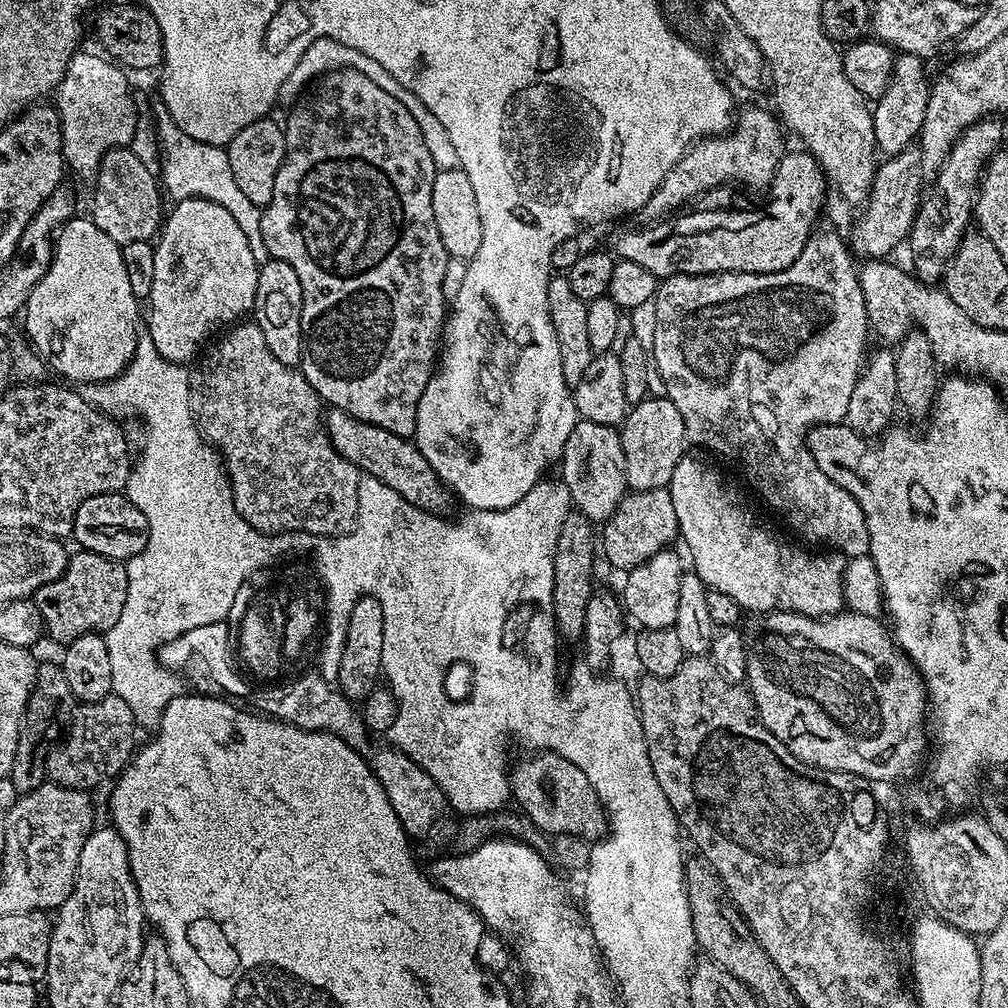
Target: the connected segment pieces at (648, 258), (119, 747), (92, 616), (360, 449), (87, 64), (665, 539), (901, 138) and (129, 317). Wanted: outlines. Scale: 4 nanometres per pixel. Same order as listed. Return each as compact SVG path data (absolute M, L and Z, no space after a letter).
M789 151L776 167L770 187L768 201L761 208L743 212L740 208L704 208L701 212L681 211L671 218L657 223L655 227L639 226L624 232L616 240L614 252L619 259L638 262L657 278L669 276L702 276L709 272L781 272L802 254L808 239L817 227L820 207L824 204L826 177L824 171L807 151Z
M115 694L81 703L73 711L62 739L48 754L47 779L62 787L85 790L115 781L137 751L136 732L138 725L130 706Z
M76 550L69 555L66 570L52 582L46 582L34 593L38 614L42 614L47 639L57 640L60 646L87 632L109 632L122 618L122 606L128 597L128 569L119 560L107 560L93 552Z
M329 407L323 422L334 450L338 450L338 454L342 454L342 458L346 458L355 468L360 469L363 475L373 476L384 482L391 490L396 490L402 498L422 511L444 514L447 513L447 508L454 504L453 493L441 484L434 474L434 466L426 462L420 448L411 439L373 424L363 424L341 408Z
M77 51L67 64L54 93L54 106L60 118L61 152L65 165L78 175L91 179L101 157L109 149L129 145L138 119L128 74L107 57L84 51Z
M667 488L629 491L614 510L612 517L603 521L602 528L602 556L604 552L609 566L617 568L620 574L631 572L639 564L654 558L654 554L675 545L672 543L677 543L680 534L678 514L674 514L674 498L670 498Z
M897 55L892 65L892 77L871 109L876 147L885 157L909 151L922 130L930 91L929 81L924 81L924 64L921 57Z
M73 218L69 220L56 233L56 239L52 246L52 261L44 277L32 288L32 292L28 296L28 303L22 309L22 317L24 316L24 332L28 335L29 340L27 340L27 343L53 373L57 372L58 375L65 376L65 378L60 378L68 382L75 382L77 385L101 384L103 380L112 380L116 377L132 360L138 339L138 331L136 332L136 307L138 307L138 301L134 290L130 290L130 277L126 274L126 262L122 262L121 245L115 244L106 234L102 234L102 230L98 230L98 226L91 218L80 219Z

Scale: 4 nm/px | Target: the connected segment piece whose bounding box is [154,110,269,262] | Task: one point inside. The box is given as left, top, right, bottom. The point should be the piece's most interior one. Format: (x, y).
(209, 165)

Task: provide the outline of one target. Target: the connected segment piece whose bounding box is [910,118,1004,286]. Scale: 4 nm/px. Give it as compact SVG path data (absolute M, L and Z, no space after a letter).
M985 118L974 122L956 139L946 162L936 173L923 197L916 221L912 223L910 245L916 255L914 275L917 280L932 286L943 277L952 257L959 250L965 233L974 220L974 201L980 186L980 178L989 160L1001 147L1004 124L1000 118Z

